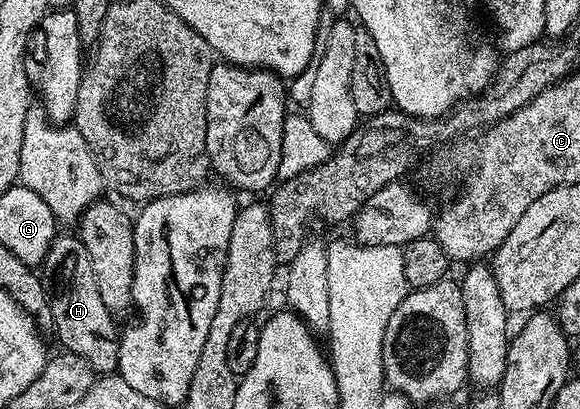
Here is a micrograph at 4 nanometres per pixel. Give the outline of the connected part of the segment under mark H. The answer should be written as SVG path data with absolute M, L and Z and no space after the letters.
M65 232L59 233L50 245L50 254L40 270L48 279L50 322L62 341L61 349L65 353L80 356L80 360L93 368L95 375L113 375L120 360L120 326L114 323L117 322L115 315L104 308L104 299L100 297L96 285L96 275L92 273L92 259L88 256L88 248L84 248L81 237L74 235L73 238Z

